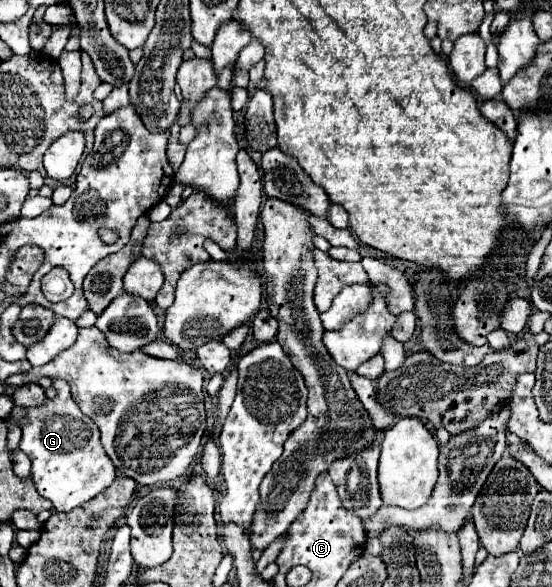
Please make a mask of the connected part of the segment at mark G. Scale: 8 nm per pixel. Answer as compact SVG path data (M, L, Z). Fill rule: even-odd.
M53 379L53 389L57 391L55 399L25 409L19 421L23 429L21 451L31 459L31 479L39 495L49 499L57 511L71 511L109 487L117 469L99 441L97 425L71 399L67 381Z

